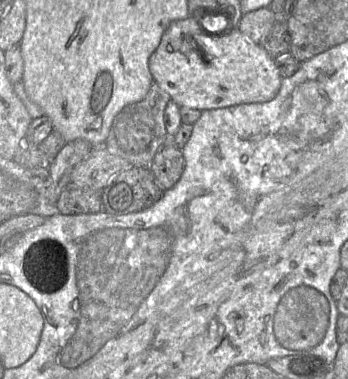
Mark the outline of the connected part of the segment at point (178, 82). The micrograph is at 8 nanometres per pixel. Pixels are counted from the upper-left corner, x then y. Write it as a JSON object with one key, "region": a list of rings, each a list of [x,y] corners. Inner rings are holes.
{"region":[[[191,16],[170,23],[159,46],[149,57],[148,65],[153,82],[170,96],[171,101],[201,112],[270,101],[278,94],[282,81],[275,59],[261,44],[252,41],[237,27],[225,30],[220,25],[208,25],[203,20],[201,25],[198,18]]]}

